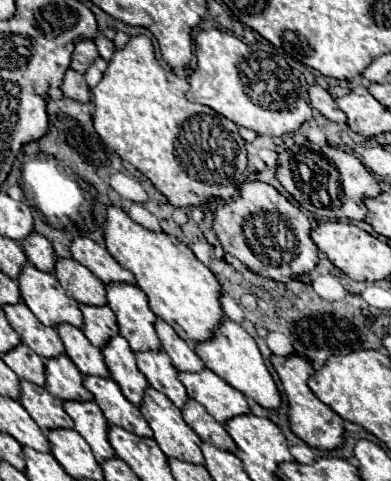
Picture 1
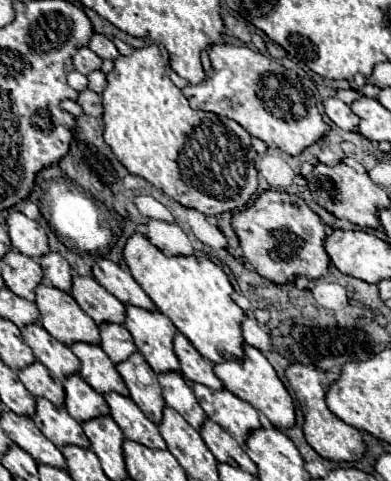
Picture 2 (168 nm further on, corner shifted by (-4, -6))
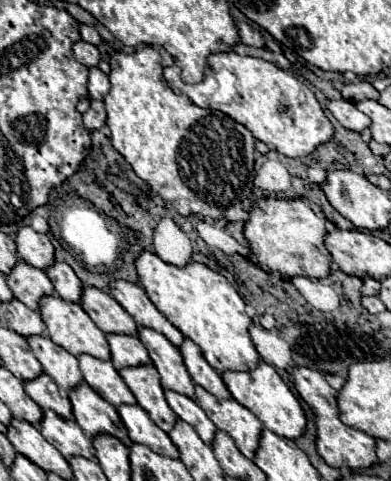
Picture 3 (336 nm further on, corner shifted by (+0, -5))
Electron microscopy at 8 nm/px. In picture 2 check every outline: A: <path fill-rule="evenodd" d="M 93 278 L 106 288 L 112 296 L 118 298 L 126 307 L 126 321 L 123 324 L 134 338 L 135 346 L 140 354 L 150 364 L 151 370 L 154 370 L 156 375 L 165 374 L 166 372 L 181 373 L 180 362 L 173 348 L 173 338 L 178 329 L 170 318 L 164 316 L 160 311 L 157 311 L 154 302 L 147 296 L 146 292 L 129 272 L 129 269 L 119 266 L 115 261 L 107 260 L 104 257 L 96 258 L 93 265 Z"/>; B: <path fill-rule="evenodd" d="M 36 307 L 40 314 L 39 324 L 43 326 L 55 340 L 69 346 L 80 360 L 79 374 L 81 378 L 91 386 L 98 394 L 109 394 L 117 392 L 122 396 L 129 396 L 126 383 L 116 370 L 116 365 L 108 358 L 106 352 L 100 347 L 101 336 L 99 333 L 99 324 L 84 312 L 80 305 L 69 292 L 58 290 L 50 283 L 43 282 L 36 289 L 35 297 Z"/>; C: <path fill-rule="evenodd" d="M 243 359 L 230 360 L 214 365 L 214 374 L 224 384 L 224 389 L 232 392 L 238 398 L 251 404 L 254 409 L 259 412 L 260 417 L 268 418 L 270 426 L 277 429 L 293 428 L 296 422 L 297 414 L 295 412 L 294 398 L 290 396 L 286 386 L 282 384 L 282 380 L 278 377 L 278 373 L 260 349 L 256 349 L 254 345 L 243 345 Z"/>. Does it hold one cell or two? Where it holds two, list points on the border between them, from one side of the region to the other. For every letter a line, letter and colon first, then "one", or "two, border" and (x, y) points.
A: two, border (125, 305), (136, 305), (144, 309), (156, 311)
B: two, border (99, 345), (75, 341), (69, 346)
C: one

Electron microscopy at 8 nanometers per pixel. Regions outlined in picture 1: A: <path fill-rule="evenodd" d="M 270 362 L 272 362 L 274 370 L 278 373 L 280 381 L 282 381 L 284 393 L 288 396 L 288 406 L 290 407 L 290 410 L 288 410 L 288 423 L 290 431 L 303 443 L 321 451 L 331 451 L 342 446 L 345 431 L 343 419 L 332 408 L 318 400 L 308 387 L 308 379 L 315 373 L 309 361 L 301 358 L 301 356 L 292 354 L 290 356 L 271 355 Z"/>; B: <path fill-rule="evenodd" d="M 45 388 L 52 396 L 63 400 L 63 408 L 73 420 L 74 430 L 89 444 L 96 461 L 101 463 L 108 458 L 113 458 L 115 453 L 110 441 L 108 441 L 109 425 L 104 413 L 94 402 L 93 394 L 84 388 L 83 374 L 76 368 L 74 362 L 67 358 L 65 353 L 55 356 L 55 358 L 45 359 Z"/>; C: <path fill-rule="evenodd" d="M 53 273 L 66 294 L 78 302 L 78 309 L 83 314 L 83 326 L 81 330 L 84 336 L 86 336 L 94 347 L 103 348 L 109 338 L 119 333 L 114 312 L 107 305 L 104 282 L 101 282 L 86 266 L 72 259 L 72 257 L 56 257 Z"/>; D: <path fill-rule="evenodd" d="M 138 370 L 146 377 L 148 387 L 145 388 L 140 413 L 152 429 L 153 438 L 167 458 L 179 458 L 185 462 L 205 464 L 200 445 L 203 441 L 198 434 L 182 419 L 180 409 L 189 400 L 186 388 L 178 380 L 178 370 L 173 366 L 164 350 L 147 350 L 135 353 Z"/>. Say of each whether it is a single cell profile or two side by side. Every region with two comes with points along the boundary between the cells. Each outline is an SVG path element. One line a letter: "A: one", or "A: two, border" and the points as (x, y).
A: one
B: two, border (92, 399), (66, 399), (63, 401)
C: two, border (78, 303), (92, 304), (106, 305)
D: two, border (148, 385), (161, 391), (179, 409)

